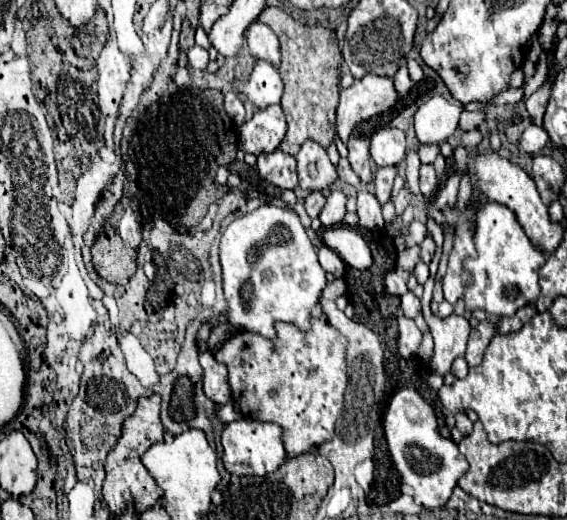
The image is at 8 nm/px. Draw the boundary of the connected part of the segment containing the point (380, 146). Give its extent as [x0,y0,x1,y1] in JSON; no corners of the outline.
[369,127,405,165]

